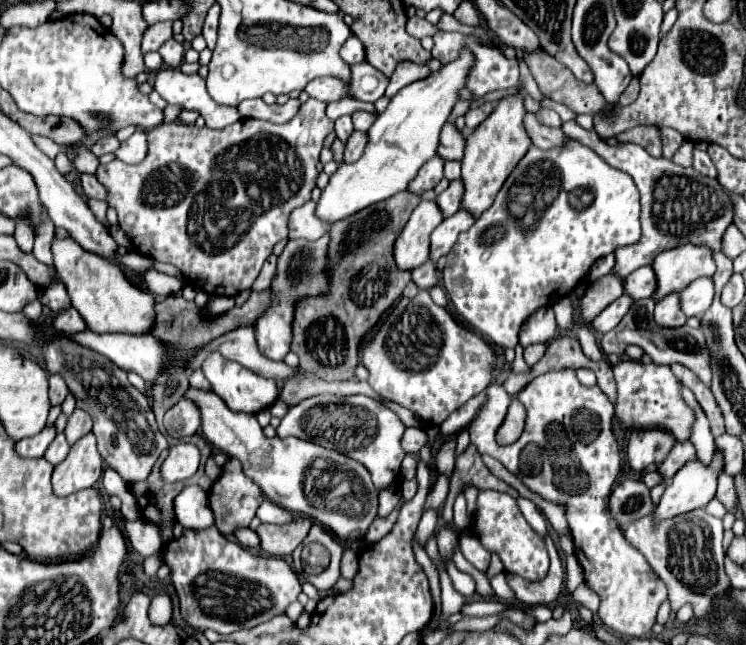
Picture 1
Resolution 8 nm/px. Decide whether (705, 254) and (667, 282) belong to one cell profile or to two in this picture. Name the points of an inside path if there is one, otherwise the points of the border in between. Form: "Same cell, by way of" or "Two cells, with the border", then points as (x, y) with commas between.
Same cell, by way of (682, 260)

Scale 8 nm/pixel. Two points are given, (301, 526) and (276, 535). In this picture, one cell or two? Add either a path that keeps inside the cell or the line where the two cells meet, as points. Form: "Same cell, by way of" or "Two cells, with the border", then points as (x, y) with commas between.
Same cell, by way of (288, 539)

